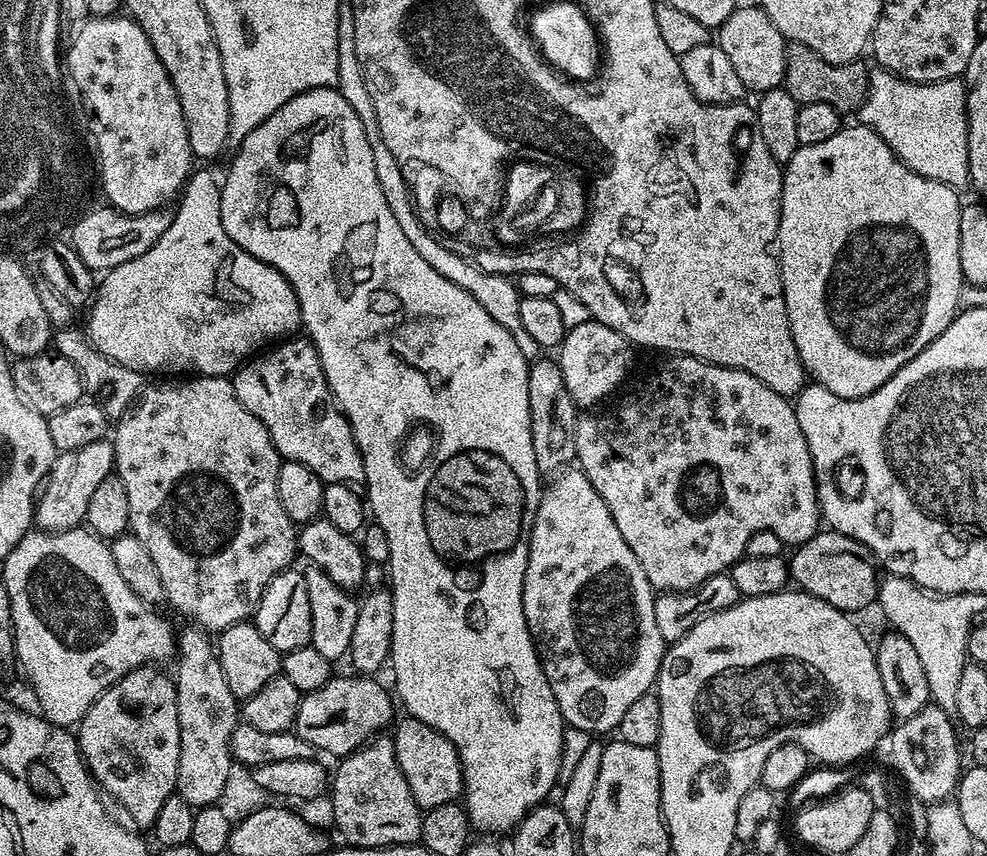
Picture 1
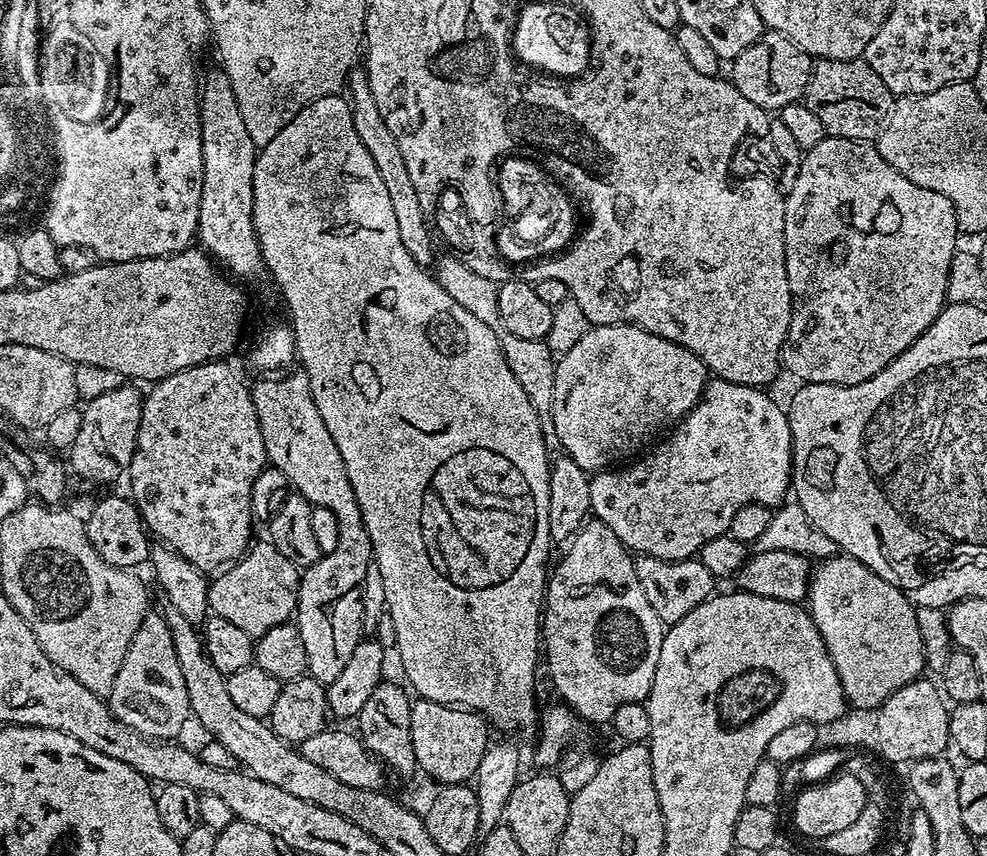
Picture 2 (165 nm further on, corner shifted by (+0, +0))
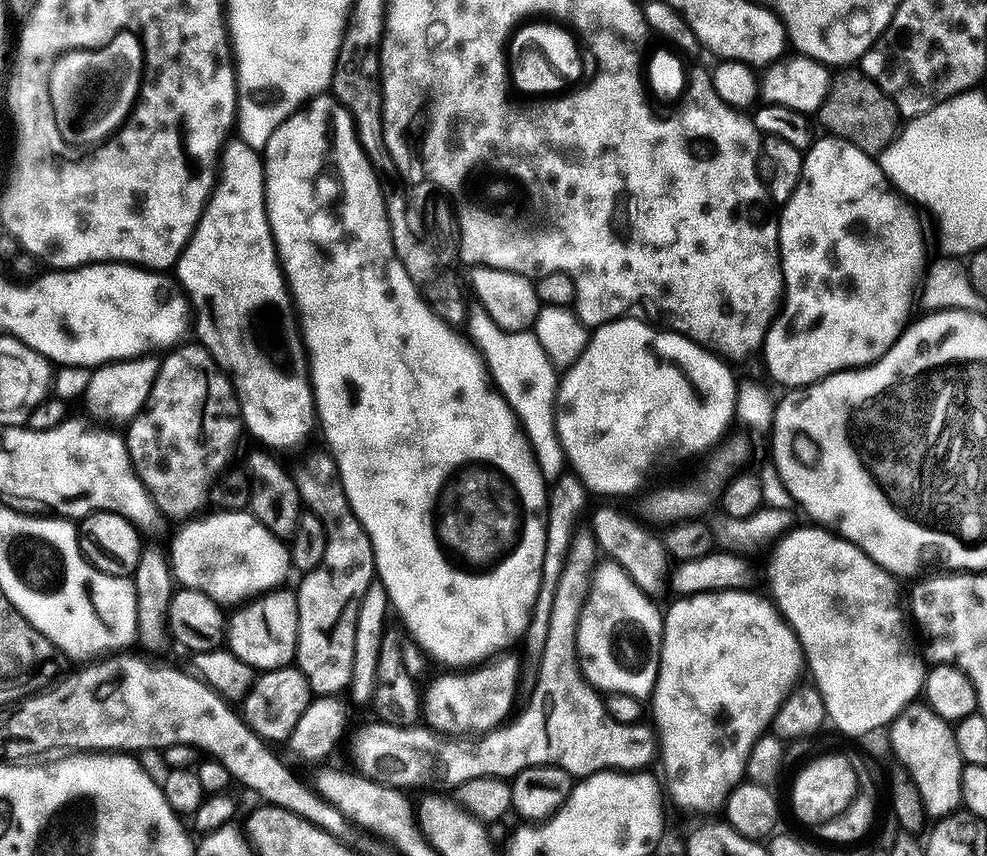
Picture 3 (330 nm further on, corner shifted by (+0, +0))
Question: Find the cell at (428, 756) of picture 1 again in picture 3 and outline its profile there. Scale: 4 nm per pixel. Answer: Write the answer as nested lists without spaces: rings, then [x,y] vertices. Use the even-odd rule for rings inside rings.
[[[500,654],[491,662],[481,663],[471,670],[452,670],[449,676],[430,681],[428,689],[422,692],[423,723],[437,734],[451,734],[456,738],[483,734],[500,727],[509,719],[512,703],[518,700],[516,687],[520,661],[516,656],[508,655],[512,654]]]

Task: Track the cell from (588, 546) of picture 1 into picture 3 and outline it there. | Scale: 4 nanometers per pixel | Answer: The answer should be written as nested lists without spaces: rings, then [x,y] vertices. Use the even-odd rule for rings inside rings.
[[[605,559],[592,572],[592,585],[580,611],[576,650],[589,684],[601,693],[630,694],[647,701],[652,695],[658,666],[664,617],[651,595],[642,591],[620,564]]]

